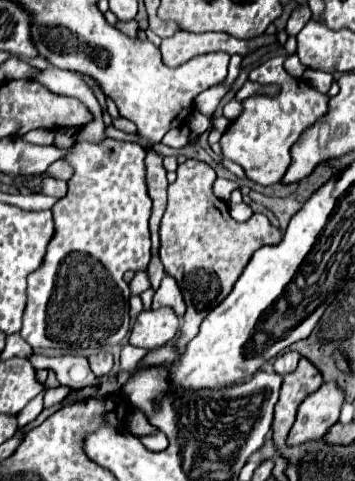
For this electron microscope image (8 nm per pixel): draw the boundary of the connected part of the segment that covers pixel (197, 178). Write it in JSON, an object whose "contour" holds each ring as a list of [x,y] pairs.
{"contour":[[[186,159],[176,173],[176,181],[168,185],[168,205],[160,221],[160,259],[164,271],[176,279],[188,307],[178,337],[178,351],[184,353],[186,343],[196,337],[202,319],[228,297],[254,251],[280,243],[282,233],[262,213],[254,213],[246,223],[234,221],[228,205],[212,193],[216,173],[210,165]]]}

